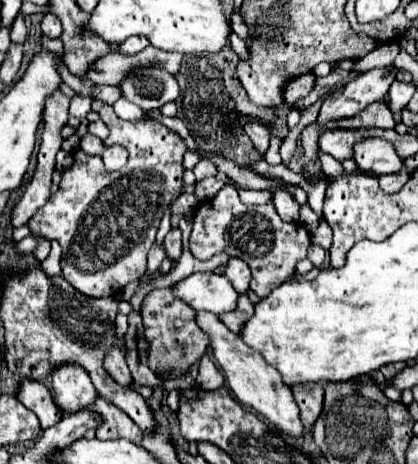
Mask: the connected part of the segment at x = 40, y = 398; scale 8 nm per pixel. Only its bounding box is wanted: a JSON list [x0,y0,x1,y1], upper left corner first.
[17,381,61,429]

